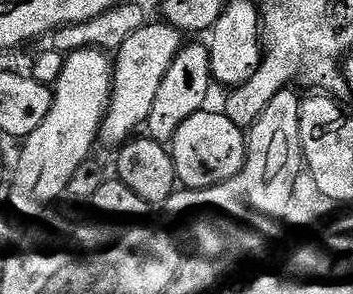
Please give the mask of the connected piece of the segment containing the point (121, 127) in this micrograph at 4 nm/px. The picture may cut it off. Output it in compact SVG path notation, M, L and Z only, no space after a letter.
M164 20L148 21L121 44L113 58L115 83L111 89L111 103L103 118L103 127L99 130L102 145L118 148L138 131L135 130L138 126L140 129L146 123L153 108L153 99L157 97L157 88L161 88L161 80L165 80L169 64L173 64L184 44L184 35Z

